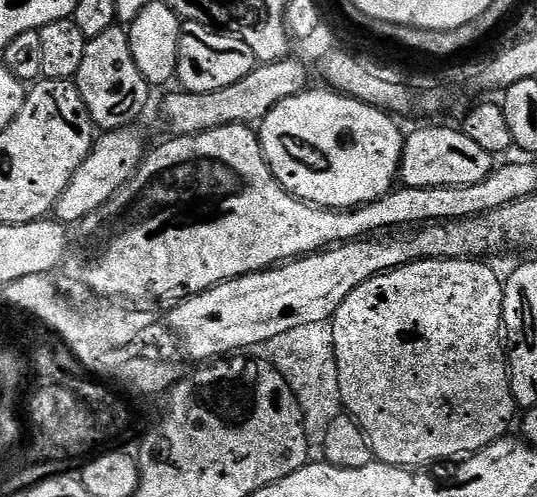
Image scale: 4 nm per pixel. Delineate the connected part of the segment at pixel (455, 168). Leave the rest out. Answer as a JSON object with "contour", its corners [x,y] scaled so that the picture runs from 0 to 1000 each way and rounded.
{"contour":[[[786,256],[780,264],[771,264],[754,274],[749,292],[749,322],[741,334],[741,360],[747,374],[752,376],[832,376],[834,372],[886,372],[886,364],[901,364],[901,356],[909,356],[909,348],[916,348],[924,334],[922,314],[909,308],[909,300],[894,300],[894,292],[886,292],[886,284],[879,284],[879,276],[872,276],[868,266],[845,256]]]}

